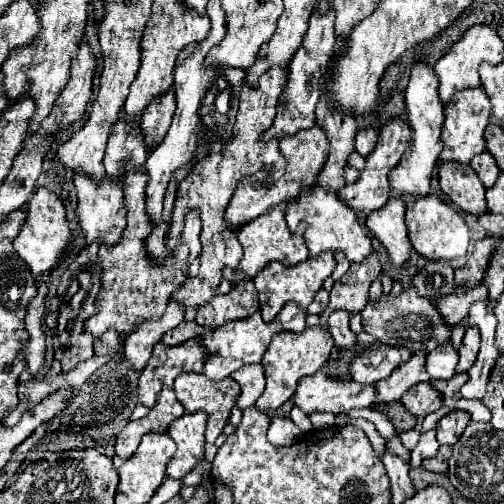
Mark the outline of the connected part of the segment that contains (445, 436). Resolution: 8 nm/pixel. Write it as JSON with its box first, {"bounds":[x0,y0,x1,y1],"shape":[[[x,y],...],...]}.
{"bounds":[436,410,470,444],"shape":[[[454,410],[450,414],[446,414],[444,418],[438,420],[436,426],[436,438],[440,444],[454,444],[458,440],[458,436],[464,432],[466,424],[470,422],[470,414],[462,412],[462,410]]]}

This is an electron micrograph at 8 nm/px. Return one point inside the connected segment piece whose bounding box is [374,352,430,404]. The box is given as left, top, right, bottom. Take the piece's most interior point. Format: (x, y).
(404, 377)

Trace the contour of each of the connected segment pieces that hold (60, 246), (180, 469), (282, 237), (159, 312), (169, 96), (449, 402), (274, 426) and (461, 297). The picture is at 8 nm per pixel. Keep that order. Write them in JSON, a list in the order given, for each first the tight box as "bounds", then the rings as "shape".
[{"bounds":[14,188,70,276],"shape":[[[36,188],[32,198],[26,204],[26,220],[20,234],[14,238],[14,250],[30,266],[34,276],[40,276],[58,266],[60,254],[64,254],[70,238],[70,228],[66,224],[64,204],[48,188]]]},{"bounds":[168,410,206,478],"shape":[[[202,410],[184,414],[170,424],[168,434],[176,442],[176,454],[168,462],[168,478],[182,478],[204,458],[204,430],[206,412]]]},{"bounds":[224,206,308,284],"shape":[[[278,206],[278,208],[272,208],[268,214],[264,216],[258,216],[258,220],[250,220],[250,224],[244,224],[238,232],[238,240],[242,244],[242,260],[238,262],[236,268],[226,268],[224,270],[224,278],[230,282],[230,284],[236,284],[236,282],[242,282],[242,280],[254,280],[254,276],[272,260],[278,260],[286,266],[294,266],[298,262],[304,262],[308,258],[308,248],[306,248],[306,242],[302,240],[302,236],[298,234],[292,234],[286,226],[286,220],[284,220],[284,210]]]},{"bounds":[84,166,200,338],"shape":[[[134,166],[126,172],[126,186],[124,186],[124,204],[126,204],[126,218],[128,226],[120,238],[120,242],[114,248],[102,246],[98,250],[98,260],[102,266],[102,292],[98,292],[98,312],[92,314],[86,324],[84,332],[92,334],[94,338],[100,338],[106,330],[114,328],[118,334],[126,334],[132,328],[138,328],[144,322],[160,320],[164,316],[164,310],[168,306],[170,294],[182,286],[188,278],[188,266],[192,260],[200,254],[200,216],[198,212],[188,214],[188,224],[182,232],[182,244],[174,250],[170,250],[170,260],[160,268],[150,264],[144,254],[144,238],[150,234],[152,224],[148,222],[144,214],[144,190],[146,190],[146,172],[144,166],[136,170]]]},{"bounds":[142,90,174,148],"shape":[[[168,90],[166,96],[162,98],[156,98],[150,102],[150,106],[146,108],[144,116],[142,116],[142,138],[144,138],[144,144],[146,148],[156,148],[166,132],[168,132],[168,126],[172,122],[172,114],[174,114],[174,92]]]},{"bounds":[432,372,468,408],"shape":[[[462,372],[462,374],[452,376],[452,378],[450,378],[450,380],[446,380],[446,382],[432,380],[432,384],[442,392],[442,396],[444,396],[444,404],[446,404],[448,408],[454,408],[454,406],[456,406],[456,402],[462,398],[460,388],[462,388],[462,384],[464,384],[466,380],[468,380],[468,374],[466,374],[466,372]]]},{"bounds":[268,416,302,446],"shape":[[[274,416],[270,420],[270,428],[268,428],[268,440],[276,446],[284,446],[284,444],[294,444],[296,440],[302,438],[302,432],[298,430],[298,426],[290,420],[290,418],[280,418]]]},{"bounds":[436,282,488,324],"shape":[[[484,282],[474,286],[474,288],[458,286],[450,296],[440,298],[436,302],[436,308],[438,308],[438,312],[444,316],[444,320],[448,324],[456,324],[460,318],[466,316],[466,312],[470,310],[470,306],[474,302],[480,302],[480,300],[486,300],[486,298],[488,298],[488,292],[486,292]]]}]

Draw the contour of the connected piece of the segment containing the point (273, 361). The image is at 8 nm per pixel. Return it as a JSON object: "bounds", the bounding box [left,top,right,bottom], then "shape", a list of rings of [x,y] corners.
{"bounds":[256,326,334,412],"shape":[[[320,326],[306,328],[298,334],[296,332],[278,332],[278,334],[274,334],[272,344],[268,346],[268,350],[262,358],[262,366],[266,370],[266,390],[258,398],[256,408],[266,412],[266,410],[276,410],[278,406],[282,406],[288,398],[294,396],[298,378],[316,374],[320,370],[320,366],[326,364],[326,360],[330,358],[332,348],[334,348],[332,336],[326,330],[322,330]]]}

